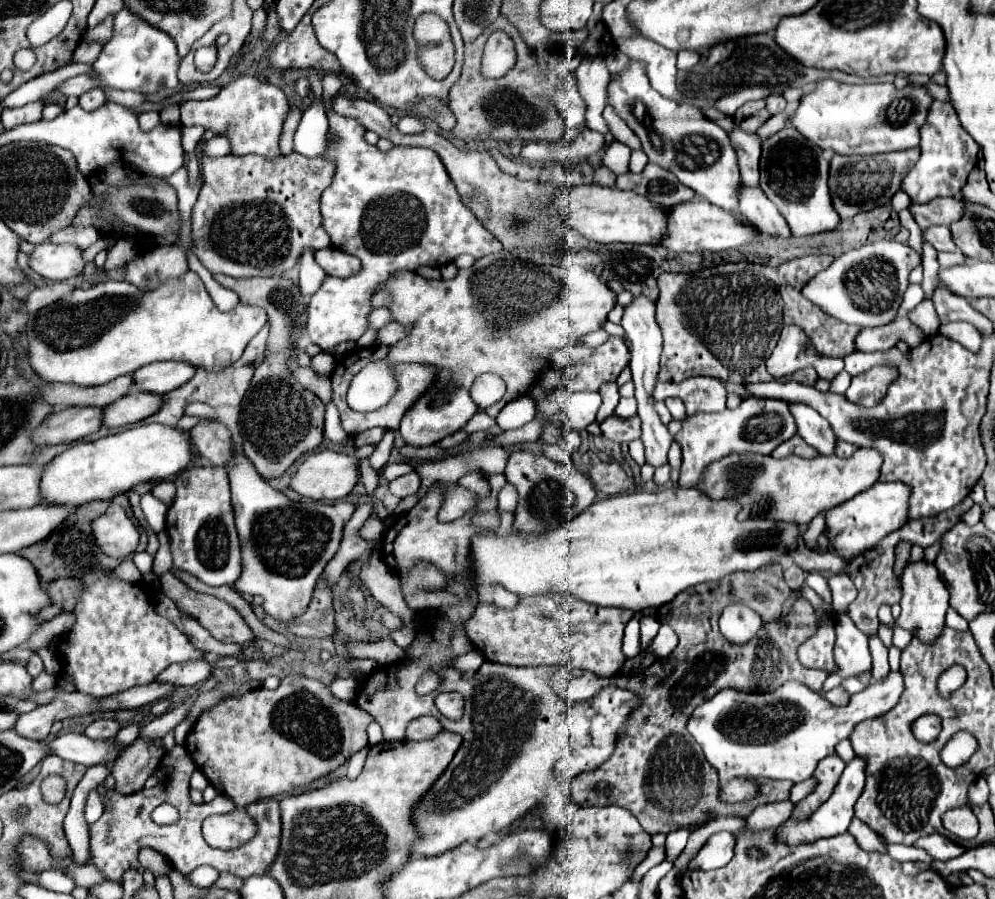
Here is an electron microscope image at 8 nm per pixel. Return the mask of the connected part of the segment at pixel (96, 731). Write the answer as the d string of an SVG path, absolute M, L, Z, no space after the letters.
M98 719L94 723L90 723L84 731L86 737L90 739L110 739L120 731L120 723L112 721L112 719Z

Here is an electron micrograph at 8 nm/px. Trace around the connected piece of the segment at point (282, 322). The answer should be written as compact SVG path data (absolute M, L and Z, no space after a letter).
M214 275L214 279L238 293L242 303L252 303L264 307L270 323L270 341L266 361L256 367L250 389L244 395L240 411L240 437L246 457L256 465L264 479L280 477L302 453L314 451L322 443L324 427L324 403L310 391L302 389L286 369L286 359L290 357L290 333L294 327L302 327L306 319L306 309L300 307L298 287L286 277L268 279L232 279L228 275Z

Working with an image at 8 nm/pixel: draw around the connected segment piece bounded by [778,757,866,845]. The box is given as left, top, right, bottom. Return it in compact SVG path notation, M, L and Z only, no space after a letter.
M854 757L854 759L846 765L846 769L844 769L838 785L834 787L834 793L830 795L830 799L828 799L826 803L822 803L822 805L818 807L818 811L812 813L810 819L806 819L806 821L786 821L786 823L782 823L782 825L778 827L778 839L800 839L800 841L782 841L782 843L788 843L788 845L798 845L798 843L812 843L812 841L822 839L822 837L834 837L834 835L846 833L848 827L850 827L850 821L854 819L854 803L858 801L858 797L860 797L860 793L862 793L862 787L864 787L864 779L866 779L864 767L866 767L864 759Z

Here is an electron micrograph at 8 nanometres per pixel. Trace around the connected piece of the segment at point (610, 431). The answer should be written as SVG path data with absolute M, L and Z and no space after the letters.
M612 415L600 423L600 429L606 439L618 441L618 443L630 443L634 437L640 437L640 419L638 417L620 419Z

